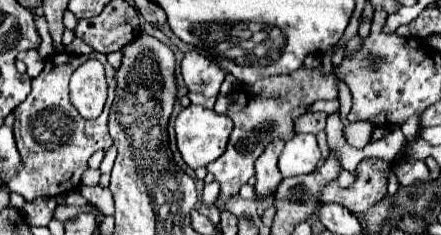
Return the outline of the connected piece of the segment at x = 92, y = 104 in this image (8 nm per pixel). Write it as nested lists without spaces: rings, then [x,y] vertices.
[[[89,59],[73,72],[69,86],[69,100],[81,114],[81,118],[97,118],[107,100],[104,66],[95,59]]]

